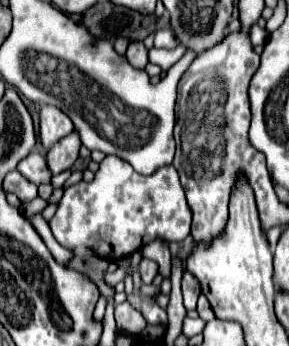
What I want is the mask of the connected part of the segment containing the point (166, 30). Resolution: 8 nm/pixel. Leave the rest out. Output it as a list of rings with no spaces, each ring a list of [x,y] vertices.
[[[166,26],[161,28],[155,33],[154,36],[154,47],[156,48],[167,48],[173,49],[179,45],[178,41],[176,41],[176,37],[174,37],[174,33],[170,27]]]

